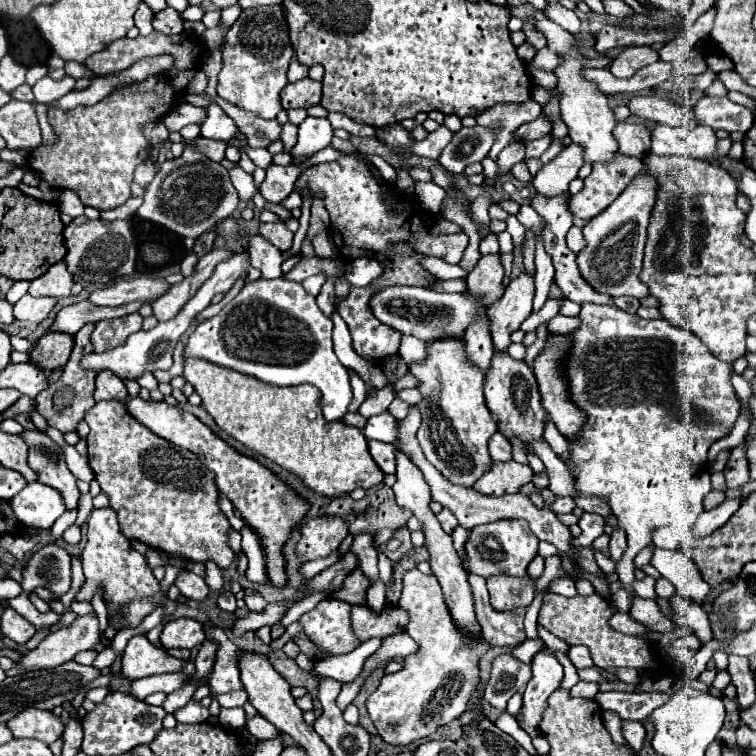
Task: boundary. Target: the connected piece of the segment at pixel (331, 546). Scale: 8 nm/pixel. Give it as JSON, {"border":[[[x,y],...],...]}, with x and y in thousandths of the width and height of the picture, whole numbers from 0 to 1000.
{"border":[[[446,681],[414,684],[398,694],[398,716],[393,721],[393,731],[406,742],[433,737],[451,721],[451,716],[459,708],[462,694],[454,684]]]}

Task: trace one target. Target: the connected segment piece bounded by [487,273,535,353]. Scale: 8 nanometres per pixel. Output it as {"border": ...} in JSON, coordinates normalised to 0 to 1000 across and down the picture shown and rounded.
{"border":[[[689,361],[684,369],[676,372],[665,393],[644,409],[655,467],[665,467],[673,462],[676,440],[681,440],[689,433],[689,427],[702,417],[705,388],[708,388],[705,366]]]}

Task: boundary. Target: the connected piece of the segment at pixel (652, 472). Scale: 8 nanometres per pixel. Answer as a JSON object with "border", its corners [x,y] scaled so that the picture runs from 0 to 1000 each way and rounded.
{"border":[[[784,401],[769,403],[769,417],[766,417],[766,422],[769,422],[769,433],[766,433],[761,440],[753,443],[755,451],[758,451],[758,456],[755,456],[750,480],[747,480],[747,483],[750,483],[747,491],[750,491],[753,517],[755,517],[758,530],[761,530],[769,541],[774,541],[774,546],[776,546],[776,562],[774,562],[774,567],[763,575],[761,583],[753,583],[753,586],[755,586],[755,610],[747,610],[747,612],[753,615],[755,626],[761,628],[763,649],[766,649],[769,655],[774,655],[774,657],[779,657],[779,655],[792,655],[792,657],[803,660],[806,668],[808,668],[808,673],[811,673],[811,679],[813,679],[813,684],[819,687],[819,697],[824,697],[827,705],[829,705],[832,724],[827,726],[824,737],[816,742],[816,761],[819,761],[819,769],[824,771],[824,776],[808,787],[811,800],[813,800],[819,808],[829,811],[832,803],[835,803],[835,795],[837,795],[837,790],[840,790],[840,784],[835,784],[835,779],[832,779],[832,774],[835,774],[837,766],[840,766],[840,761],[837,761],[837,755],[840,755],[840,750],[837,750],[840,734],[843,734],[848,726],[853,726],[853,724],[858,724],[858,721],[864,718],[861,708],[864,708],[866,700],[880,697],[880,694],[893,694],[893,692],[896,692],[896,694],[898,694],[898,692],[911,692],[911,689],[922,687],[919,681],[906,681],[903,673],[896,673],[896,671],[890,671],[890,668],[893,668],[893,665],[898,668],[898,663],[903,660],[903,639],[911,636],[914,631],[919,631],[922,626],[927,626],[927,623],[933,620],[938,591],[940,591],[948,581],[954,581],[954,578],[959,578],[959,575],[967,573],[967,567],[970,567],[970,562],[972,562],[972,557],[975,557],[975,552],[978,552],[978,530],[975,530],[975,520],[972,520],[972,515],[970,515],[970,509],[967,509],[967,483],[959,480],[959,478],[951,478],[948,472],[943,472],[943,467],[938,467],[938,462],[933,462],[933,456],[925,451],[925,446],[919,446],[919,443],[911,440],[909,435],[896,435],[893,430],[885,430],[885,425],[880,425],[880,422],[856,425],[856,422],[848,422],[848,419],[843,419],[843,417],[827,414],[827,411],[821,411],[821,409],[813,409],[813,406],[806,406],[806,403],[784,403]]]}

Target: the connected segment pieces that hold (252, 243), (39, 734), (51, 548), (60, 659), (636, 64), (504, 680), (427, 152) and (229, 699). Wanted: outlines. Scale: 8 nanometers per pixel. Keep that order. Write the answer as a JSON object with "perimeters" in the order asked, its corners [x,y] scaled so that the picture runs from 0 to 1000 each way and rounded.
{"perimeters":[[[[332,311],[327,329],[329,329],[332,351],[340,353],[348,361],[351,369],[361,369],[361,366],[372,366],[374,364],[374,358],[372,358],[374,337],[353,316],[348,316],[345,311]]],[[[41,935],[17,948],[9,956],[9,962],[22,978],[52,978],[60,980],[62,985],[75,980],[86,964],[83,954],[73,948],[67,940],[54,940]]],[[[67,718],[44,731],[30,753],[28,776],[30,782],[22,790],[28,795],[38,795],[38,784],[44,784],[49,776],[62,776],[78,790],[86,787],[94,776],[94,737],[89,729]]],[[[118,811],[83,827],[73,837],[65,837],[46,861],[30,866],[22,877],[33,885],[67,885],[94,874],[104,861],[123,858],[131,848],[131,819],[126,811]]],[[[835,60],[835,62],[824,62],[819,75],[806,86],[806,94],[816,104],[835,104],[845,91],[866,83],[869,78],[872,78],[872,73],[861,62]]],[[[668,864],[652,874],[649,896],[642,909],[642,927],[649,930],[655,938],[668,940],[673,922],[689,914],[700,898],[702,882]]],[[[583,165],[578,173],[567,176],[560,187],[554,187],[552,194],[546,194],[546,202],[554,208],[565,208],[565,210],[581,210],[586,194],[597,187],[597,181],[599,176],[589,165]]],[[[306,914],[306,917],[287,922],[287,927],[292,935],[321,935],[321,930],[327,927],[327,917],[324,914]]]]}

